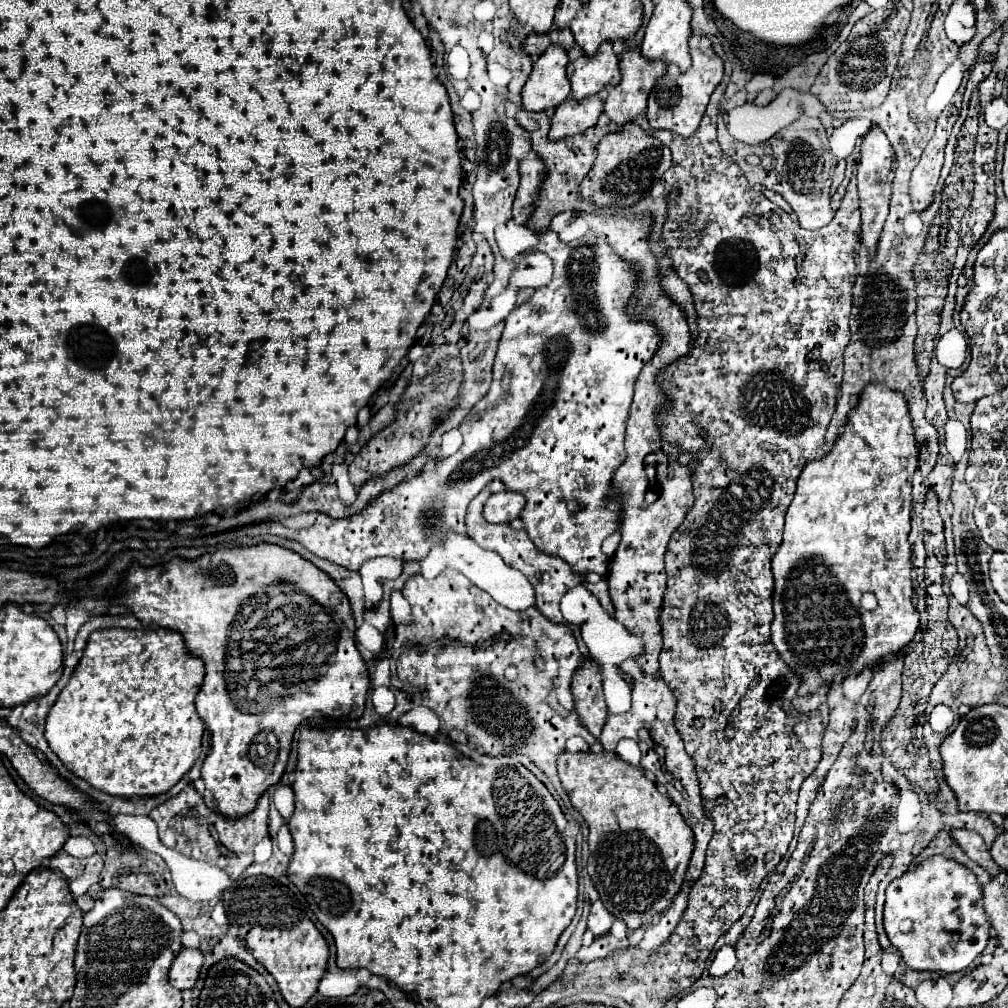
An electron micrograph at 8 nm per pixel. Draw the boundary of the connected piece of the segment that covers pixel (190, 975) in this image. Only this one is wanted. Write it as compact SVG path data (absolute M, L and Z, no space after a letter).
M185 948L175 958L169 970L169 982L179 990L193 988L199 978L201 966L203 966L203 952L197 948Z

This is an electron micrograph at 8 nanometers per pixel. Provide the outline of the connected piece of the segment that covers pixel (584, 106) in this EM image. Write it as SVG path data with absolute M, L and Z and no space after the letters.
M587 96L587 100L567 98L551 118L549 140L561 140L565 136L583 134L587 128L597 126L603 112L603 100L599 96Z

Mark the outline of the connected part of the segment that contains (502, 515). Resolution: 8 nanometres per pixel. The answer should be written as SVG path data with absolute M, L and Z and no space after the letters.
M511 490L497 492L497 494L491 494L489 500L485 502L483 516L491 524L509 524L515 518L519 518L525 502L527 500L523 494L517 494Z

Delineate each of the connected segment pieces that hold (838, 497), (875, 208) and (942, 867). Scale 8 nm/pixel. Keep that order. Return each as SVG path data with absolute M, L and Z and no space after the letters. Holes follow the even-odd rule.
M867 384L863 388L859 404L855 406L855 414L849 416L845 424L845 432L835 440L831 452L823 456L821 460L809 462L797 482L797 492L795 498L789 504L787 516L785 516L785 532L783 532L783 542L779 550L773 556L773 576L775 576L775 592L773 592L773 610L775 610L775 620L771 624L771 642L779 656L803 678L803 684L799 692L803 694L803 686L821 686L821 684L837 684L845 676L859 674L863 668L873 668L883 662L887 654L895 654L901 648L905 648L917 628L919 628L919 612L915 610L911 596L913 596L913 580L911 580L911 544L907 540L909 530L911 530L911 478L917 468L917 442L915 442L915 430L911 424L909 416L909 404L905 396L897 390L887 388L885 384ZM871 592L877 598L877 608L875 610L865 610L861 606L861 594Z
M871 126L867 136L863 138L861 144L861 158L857 166L857 188L859 188L859 208L861 208L861 236L863 244L871 250L869 258L875 256L879 232L883 228L883 218L889 214L889 200L891 200L891 182L893 182L893 172L895 172L895 152L893 146L889 144L889 138L879 126Z
M931 856L887 886L883 912L885 932L913 970L961 972L987 946L991 920L983 908L977 876L953 858Z

